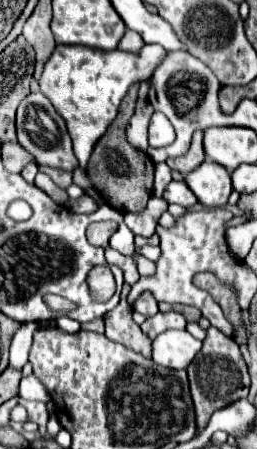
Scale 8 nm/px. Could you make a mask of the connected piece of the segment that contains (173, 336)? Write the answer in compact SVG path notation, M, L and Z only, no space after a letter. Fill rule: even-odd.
M167 330L153 340L153 360L157 364L161 364L165 368L173 368L173 370L187 368L199 350L201 350L201 340L193 338L187 330Z

